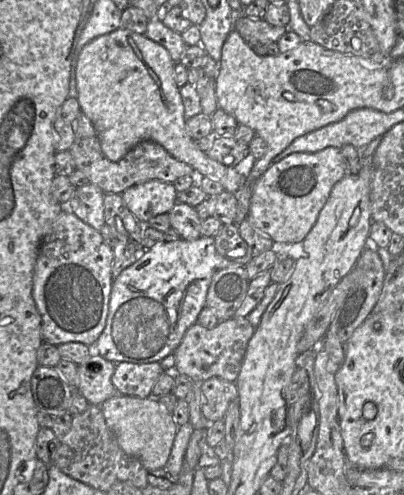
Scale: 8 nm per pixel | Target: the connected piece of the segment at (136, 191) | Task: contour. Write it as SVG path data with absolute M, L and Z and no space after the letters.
M150 180L126 189L121 197L127 208L143 224L157 215L169 213L177 203L177 191L170 182Z

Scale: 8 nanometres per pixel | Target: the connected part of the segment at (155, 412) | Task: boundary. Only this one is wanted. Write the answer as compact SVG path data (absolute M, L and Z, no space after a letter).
M117 394L104 401L100 407L107 427L127 455L138 459L148 472L166 465L179 426L156 398Z

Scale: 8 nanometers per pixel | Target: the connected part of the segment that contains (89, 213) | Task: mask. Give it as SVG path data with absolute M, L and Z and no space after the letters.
M88 183L76 188L67 204L60 205L100 232L105 225L104 195L97 185Z

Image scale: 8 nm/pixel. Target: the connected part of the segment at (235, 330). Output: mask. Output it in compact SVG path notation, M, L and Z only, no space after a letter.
M232 317L207 329L195 323L185 333L180 345L174 351L175 370L193 382L204 382L218 377L228 382L237 380L250 338L255 329L247 317Z

